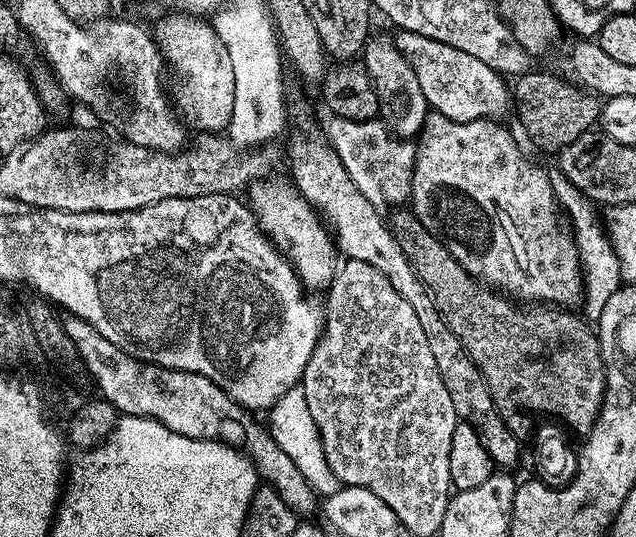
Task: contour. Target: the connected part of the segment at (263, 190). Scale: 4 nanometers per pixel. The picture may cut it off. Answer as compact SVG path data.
M264 179L255 182L247 190L246 201L256 216L268 240L279 249L292 269L300 277L301 285L311 287L320 284L327 287L332 284L332 278L338 272L338 250L335 240L321 214L311 203L296 190L291 180L272 181Z

